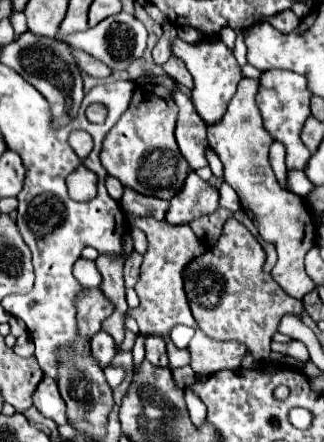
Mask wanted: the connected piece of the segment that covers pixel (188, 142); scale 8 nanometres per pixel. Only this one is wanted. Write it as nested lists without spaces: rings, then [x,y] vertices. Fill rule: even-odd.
[[[184,93],[174,95],[176,105],[178,105],[178,121],[176,121],[176,143],[188,161],[190,169],[196,171],[204,165],[208,165],[204,157],[204,149],[208,147],[206,141],[206,125],[198,117],[192,101]]]

